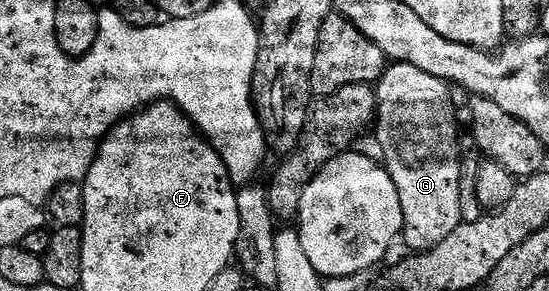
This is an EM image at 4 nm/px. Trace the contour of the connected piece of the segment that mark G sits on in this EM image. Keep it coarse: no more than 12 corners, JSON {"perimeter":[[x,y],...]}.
{"perimeter":[[405,62],[374,86],[404,242],[461,224],[452,86]]}

